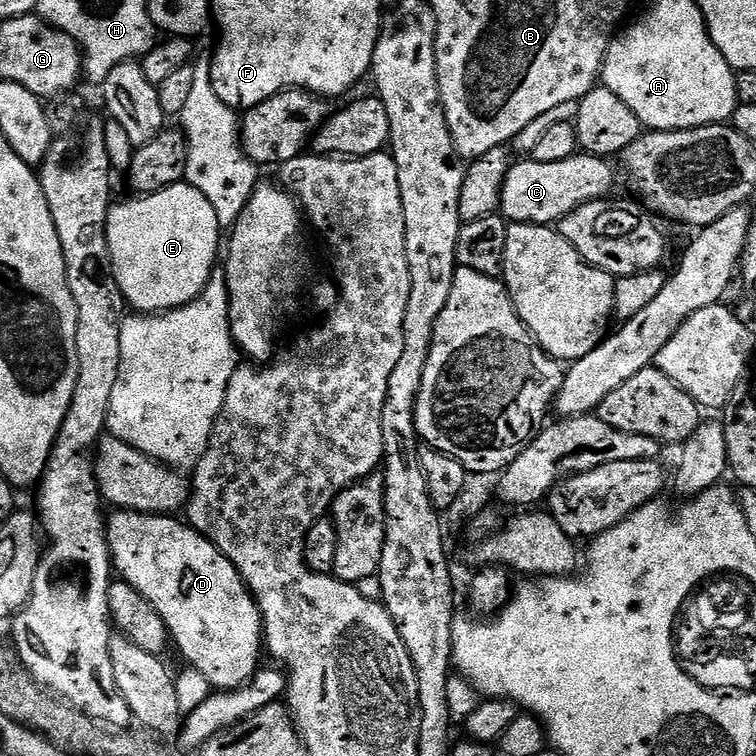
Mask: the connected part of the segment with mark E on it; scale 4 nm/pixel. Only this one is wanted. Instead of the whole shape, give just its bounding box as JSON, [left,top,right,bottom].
[108,182,222,314]

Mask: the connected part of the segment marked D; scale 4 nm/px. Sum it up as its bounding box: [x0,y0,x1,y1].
[106,510,264,690]

